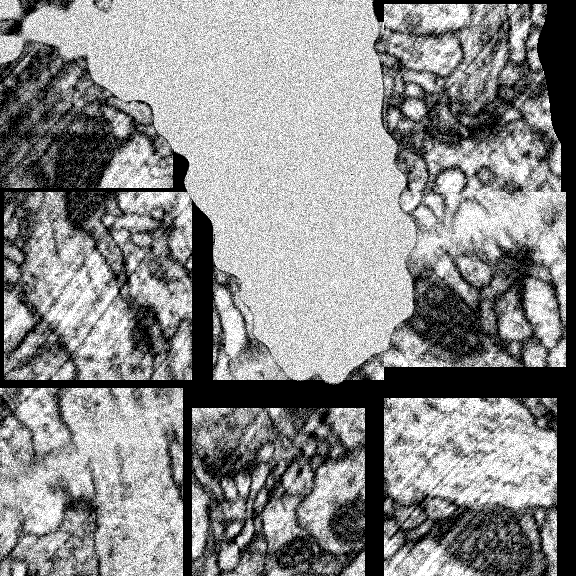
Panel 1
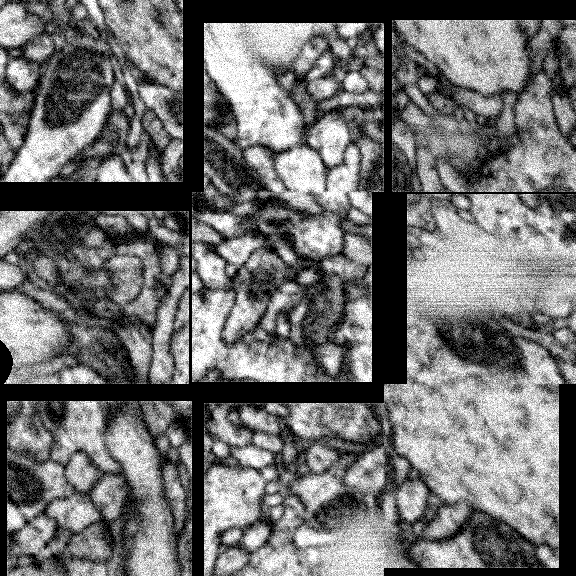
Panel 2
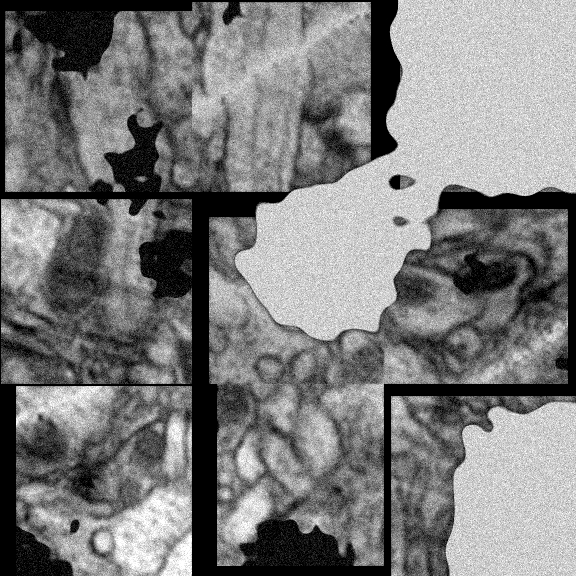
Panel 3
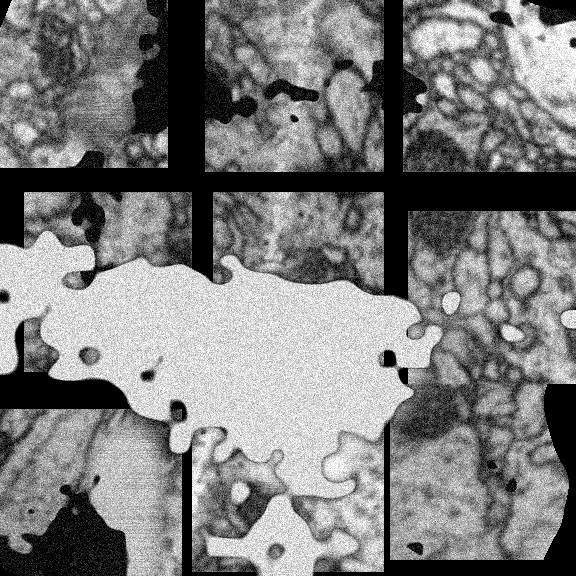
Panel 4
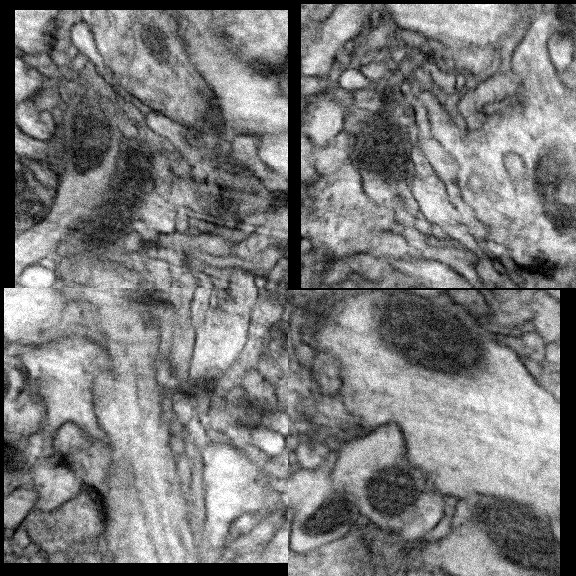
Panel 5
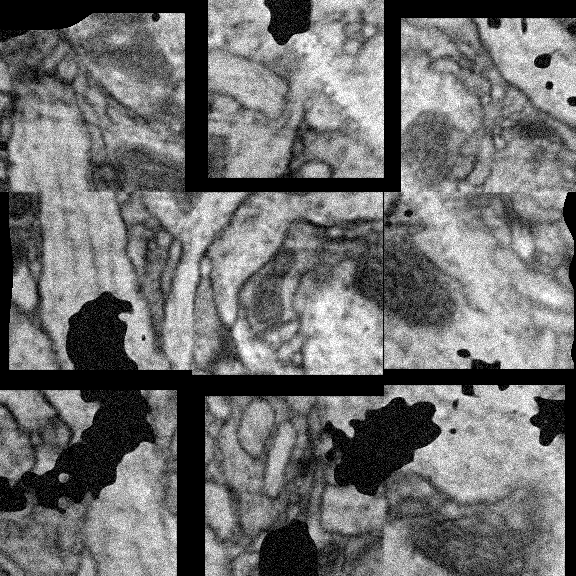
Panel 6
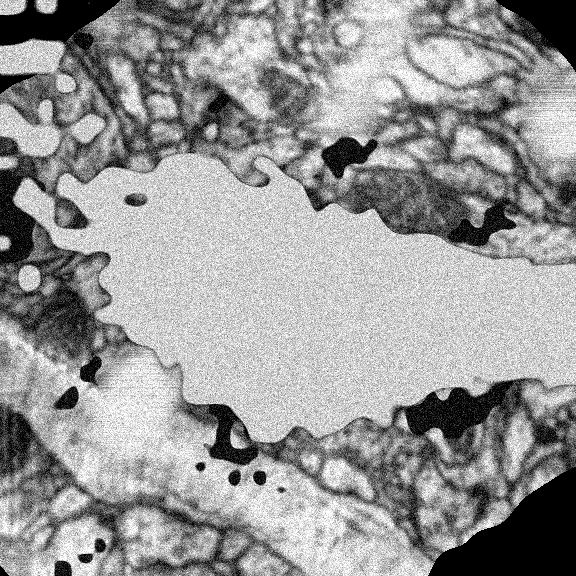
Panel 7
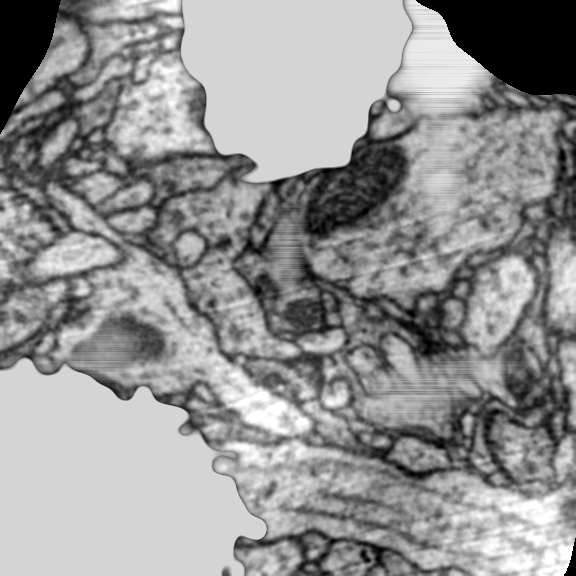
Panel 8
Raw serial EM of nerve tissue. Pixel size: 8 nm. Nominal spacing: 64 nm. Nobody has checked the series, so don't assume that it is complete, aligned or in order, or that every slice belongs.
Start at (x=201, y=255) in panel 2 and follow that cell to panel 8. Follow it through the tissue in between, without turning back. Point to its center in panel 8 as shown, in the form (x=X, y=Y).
(x=321, y=343)

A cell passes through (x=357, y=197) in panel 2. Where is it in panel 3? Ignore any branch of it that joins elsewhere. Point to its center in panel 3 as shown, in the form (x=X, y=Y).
(x=224, y=408)

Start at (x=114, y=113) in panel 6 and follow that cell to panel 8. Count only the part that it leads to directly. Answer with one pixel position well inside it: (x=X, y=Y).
(x=47, y=343)

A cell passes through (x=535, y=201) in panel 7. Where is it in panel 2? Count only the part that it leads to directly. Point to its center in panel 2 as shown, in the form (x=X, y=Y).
(x=564, y=336)

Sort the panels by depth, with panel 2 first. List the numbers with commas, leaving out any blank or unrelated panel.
2, 5, 4, 1, 3, 7, 8, 6

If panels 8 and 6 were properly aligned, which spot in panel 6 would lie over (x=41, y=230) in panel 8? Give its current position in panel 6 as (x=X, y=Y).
(x=275, y=59)

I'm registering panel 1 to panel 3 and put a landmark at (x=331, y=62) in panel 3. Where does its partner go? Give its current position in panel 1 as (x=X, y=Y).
(x=71, y=553)

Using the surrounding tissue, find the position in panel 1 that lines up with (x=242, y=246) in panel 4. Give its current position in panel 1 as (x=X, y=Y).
(x=186, y=273)

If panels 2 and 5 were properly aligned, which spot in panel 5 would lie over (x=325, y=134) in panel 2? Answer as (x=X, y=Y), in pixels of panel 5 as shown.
(x=317, y=124)

